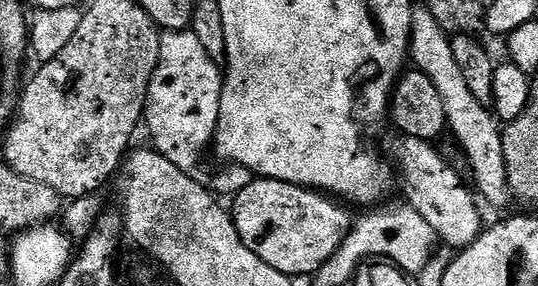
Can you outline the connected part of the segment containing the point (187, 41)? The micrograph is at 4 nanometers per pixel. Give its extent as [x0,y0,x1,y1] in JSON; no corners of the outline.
[144,31,223,172]

